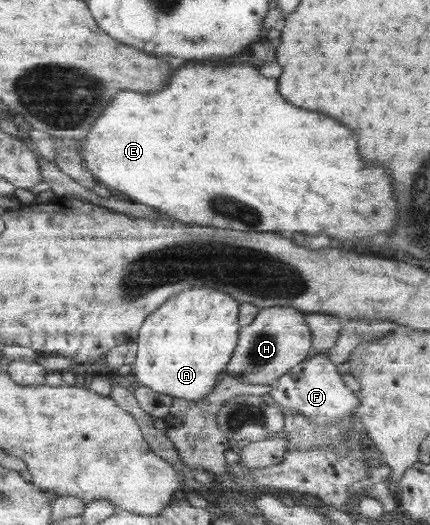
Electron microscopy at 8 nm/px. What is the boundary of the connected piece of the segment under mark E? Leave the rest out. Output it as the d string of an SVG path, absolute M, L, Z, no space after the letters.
M190 63L174 73L170 87L160 93L138 93L138 91L122 91L114 97L112 107L106 109L106 115L98 119L93 131L84 139L81 149L88 167L99 182L112 189L123 192L137 203L148 203L158 207L172 218L180 219L191 226L230 227L238 231L300 231L308 235L328 233L330 237L338 237L342 241L358 241L374 235L376 231L388 233L394 225L396 211L392 191L388 187L388 175L380 167L366 169L358 157L356 143L358 137L354 131L342 127L332 117L322 117L322 113L298 109L282 99L278 79L258 75L257 67L252 65L210 65L210 63Z

